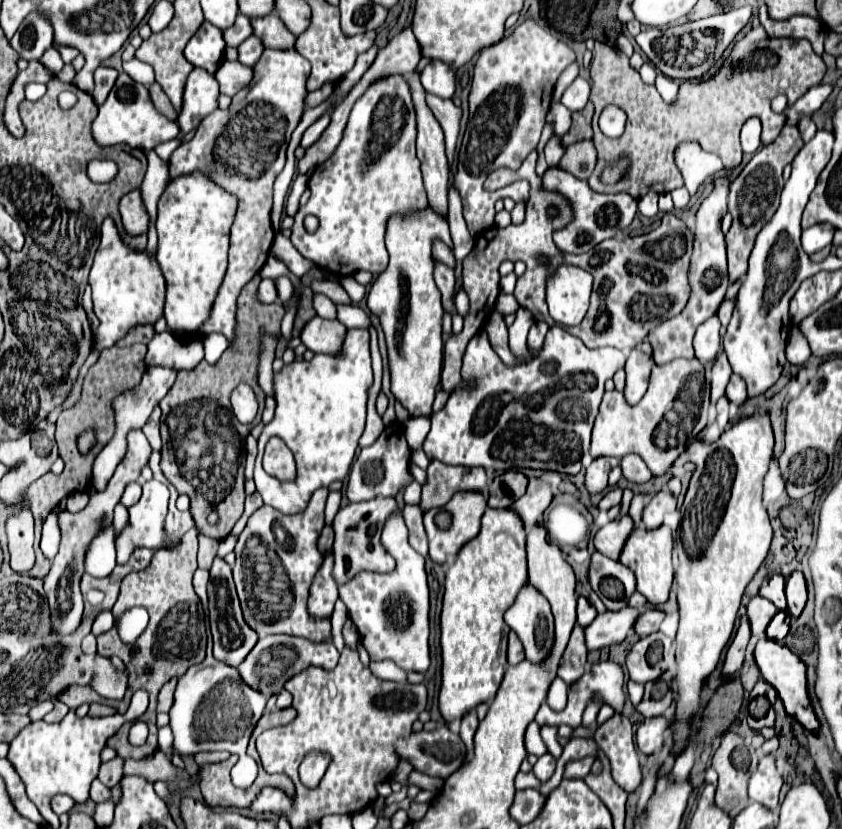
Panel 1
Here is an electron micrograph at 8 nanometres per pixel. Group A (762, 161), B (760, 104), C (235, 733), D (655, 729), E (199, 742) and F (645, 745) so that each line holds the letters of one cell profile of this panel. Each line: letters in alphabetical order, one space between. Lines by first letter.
A
B
C E
D F

